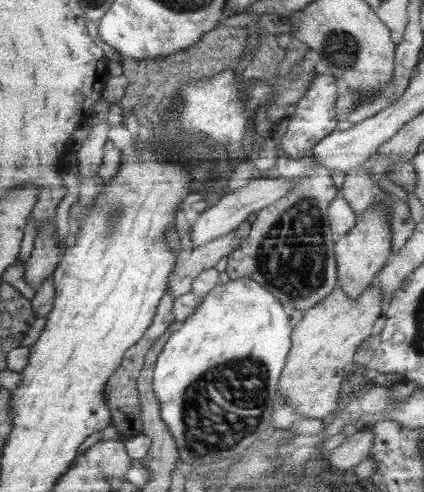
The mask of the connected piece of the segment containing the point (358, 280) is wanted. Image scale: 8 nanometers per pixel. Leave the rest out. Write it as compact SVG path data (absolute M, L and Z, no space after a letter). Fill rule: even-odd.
M384 193L374 203L355 217L354 226L343 237L335 237L334 260L336 263L336 279L339 279L340 290L351 299L372 283L377 272L386 264L391 255L389 223L389 204Z

